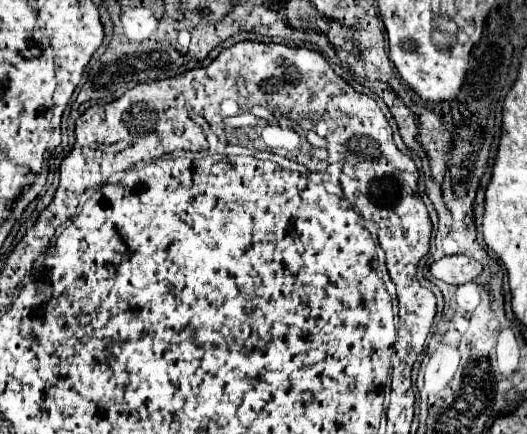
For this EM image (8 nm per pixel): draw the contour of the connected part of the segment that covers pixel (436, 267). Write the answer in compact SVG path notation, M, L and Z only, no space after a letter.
M445 255L443 259L431 263L429 273L435 279L441 279L451 285L463 285L479 277L483 271L483 265L467 255Z

